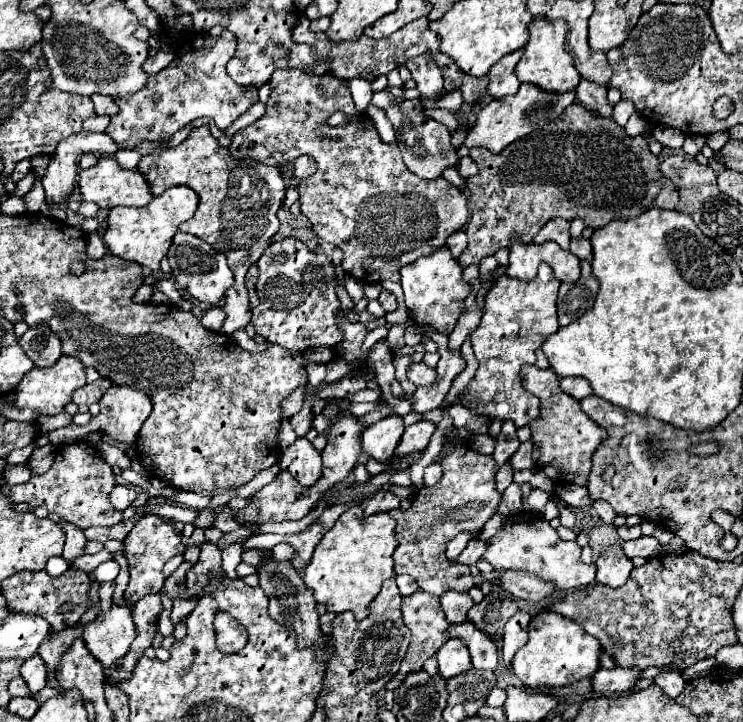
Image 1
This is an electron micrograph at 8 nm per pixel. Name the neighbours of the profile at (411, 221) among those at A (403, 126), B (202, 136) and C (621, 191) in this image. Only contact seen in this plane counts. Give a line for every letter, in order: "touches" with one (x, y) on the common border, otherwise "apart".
A: touches (409, 169)
B: touches (253, 160)
C: touches (468, 207)

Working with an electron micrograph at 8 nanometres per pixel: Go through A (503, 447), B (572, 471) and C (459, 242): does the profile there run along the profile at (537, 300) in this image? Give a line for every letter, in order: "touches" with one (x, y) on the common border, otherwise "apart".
A: touches (511, 421)
B: touches (529, 391)
C: apart

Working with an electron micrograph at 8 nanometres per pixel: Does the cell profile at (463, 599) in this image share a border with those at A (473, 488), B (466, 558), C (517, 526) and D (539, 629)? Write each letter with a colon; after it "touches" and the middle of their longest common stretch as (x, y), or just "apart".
A: touches (454, 591)
B: apart
C: apart
D: apart

